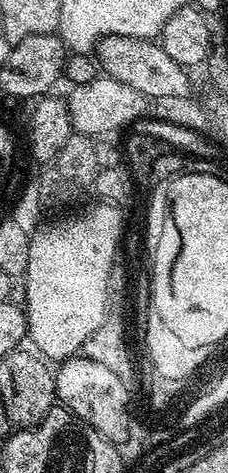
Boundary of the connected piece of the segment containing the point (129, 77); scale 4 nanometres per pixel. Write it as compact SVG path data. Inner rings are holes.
M108 34L98 41L96 61L105 77L130 85L148 100L160 96L191 97L187 67L176 64L176 60L172 60L172 56L168 56L168 52L164 52L164 48L157 41Z

